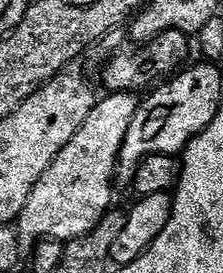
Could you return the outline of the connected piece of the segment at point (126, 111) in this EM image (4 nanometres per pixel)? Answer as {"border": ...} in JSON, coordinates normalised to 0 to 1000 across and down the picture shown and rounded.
{"border":[[[484,337],[471,355],[435,363],[404,432],[278,535],[278,564],[224,593],[224,623],[170,652],[170,681],[152,681],[81,810],[94,912],[139,912],[184,879],[368,872],[507,758],[502,656],[525,656],[547,520],[565,520],[565,476],[583,476],[632,370],[601,337]]]}

